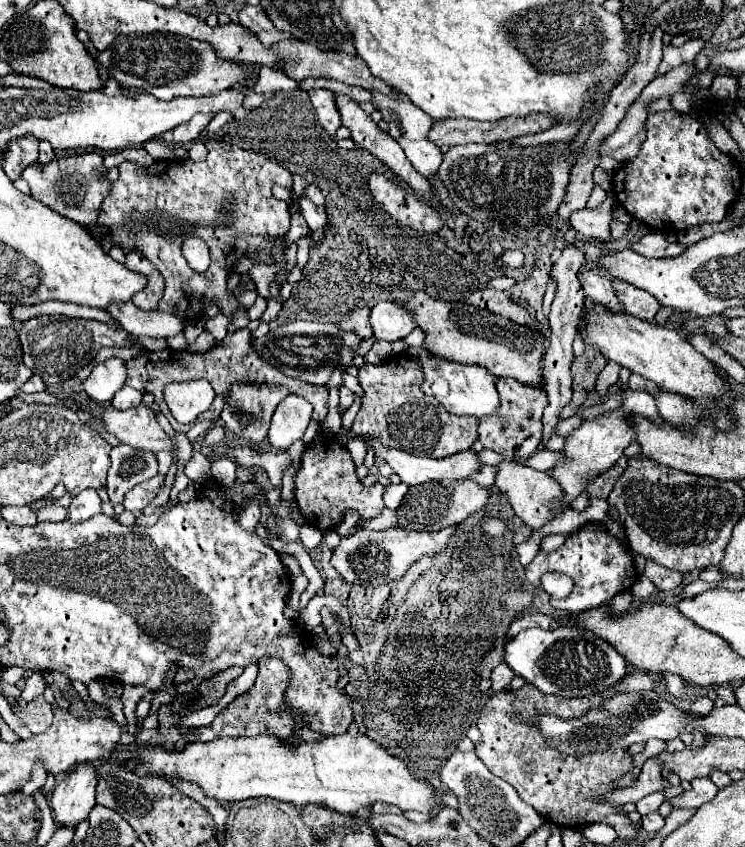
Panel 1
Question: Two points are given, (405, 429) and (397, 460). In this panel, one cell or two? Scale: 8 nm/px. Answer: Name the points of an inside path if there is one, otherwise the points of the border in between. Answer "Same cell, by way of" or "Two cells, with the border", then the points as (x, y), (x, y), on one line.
Two cells, with the border (361, 436), (364, 434), (377, 436), (382, 446), (400, 449), (401, 451), (418, 456), (428, 455), (435, 459), (444, 459), (456, 453)

